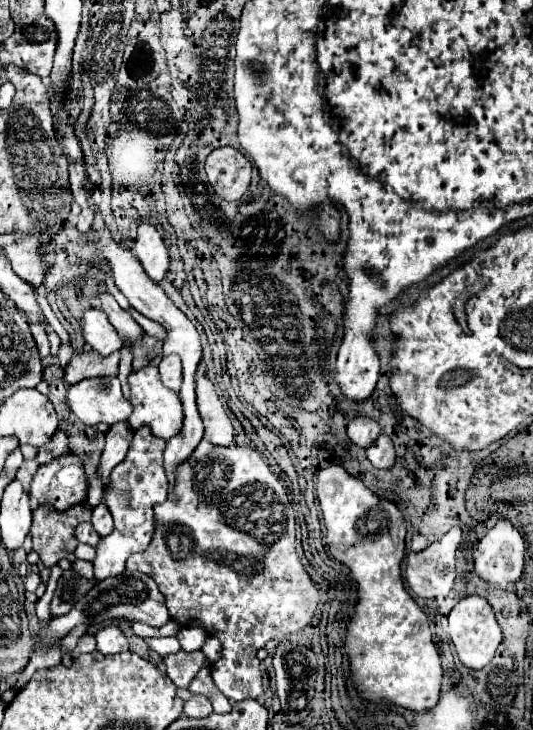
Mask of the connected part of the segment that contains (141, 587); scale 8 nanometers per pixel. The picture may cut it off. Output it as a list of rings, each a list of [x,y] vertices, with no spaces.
[[[123,571],[121,575],[109,577],[109,579],[101,581],[97,587],[93,587],[81,601],[77,601],[73,605],[73,609],[67,615],[55,617],[49,625],[41,627],[39,639],[55,641],[55,647],[49,653],[41,653],[39,649],[35,649],[25,671],[37,671],[37,665],[49,665],[49,667],[57,665],[59,663],[59,639],[65,637],[75,625],[101,623],[101,621],[113,619],[113,617],[125,617],[125,619],[141,621],[141,623],[147,623],[151,627],[163,627],[171,619],[169,611],[167,611],[167,605],[165,605],[165,597],[157,589],[157,583],[141,571]]]

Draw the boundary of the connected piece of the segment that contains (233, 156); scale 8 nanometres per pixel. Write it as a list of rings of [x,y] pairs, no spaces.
[[[217,147],[205,161],[205,171],[215,193],[225,201],[237,201],[251,181],[251,161],[233,147]]]

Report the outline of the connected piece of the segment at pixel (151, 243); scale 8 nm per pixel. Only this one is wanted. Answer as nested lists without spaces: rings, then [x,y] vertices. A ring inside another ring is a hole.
[[[145,221],[139,225],[133,251],[135,251],[137,259],[141,261],[145,273],[153,281],[159,283],[165,277],[165,273],[169,271],[169,251],[163,243],[161,233],[157,231],[157,227],[153,223]]]

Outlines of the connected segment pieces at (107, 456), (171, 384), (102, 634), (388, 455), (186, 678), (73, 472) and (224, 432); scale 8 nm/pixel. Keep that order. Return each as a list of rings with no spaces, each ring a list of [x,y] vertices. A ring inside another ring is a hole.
[[[125,421],[109,427],[109,431],[105,433],[107,437],[107,443],[105,443],[105,449],[103,449],[103,455],[101,455],[101,479],[103,479],[103,485],[109,481],[109,473],[111,469],[123,461],[123,457],[127,455],[127,449],[129,449],[129,443],[131,443],[131,437],[133,437],[133,429],[129,429],[129,425],[125,425]]]
[[[167,355],[161,359],[159,363],[159,375],[165,387],[179,391],[181,381],[183,381],[183,373],[181,373],[181,359],[177,355]]]
[[[115,625],[103,627],[101,631],[97,631],[95,637],[97,637],[97,651],[101,651],[105,655],[127,651],[127,637]]]
[[[381,433],[381,437],[377,437],[377,441],[373,441],[373,445],[367,449],[367,459],[373,463],[373,467],[391,467],[395,463],[395,449],[391,437]]]
[[[179,651],[175,655],[167,655],[163,657],[163,663],[167,667],[167,675],[169,679],[177,685],[177,687],[187,687],[191,683],[191,679],[195,677],[195,673],[203,667],[209,665],[209,661],[205,659],[205,655],[201,651]]]
[[[61,455],[51,463],[39,465],[33,483],[31,483],[31,497],[39,503],[51,503],[55,509],[69,509],[71,505],[83,503],[87,499],[87,479],[83,473],[83,463],[75,455]]]
[[[205,365],[197,367],[195,393],[197,393],[197,409],[205,425],[205,439],[211,441],[213,445],[233,445],[231,417],[225,413],[217,389],[209,379],[209,375],[205,373]]]

